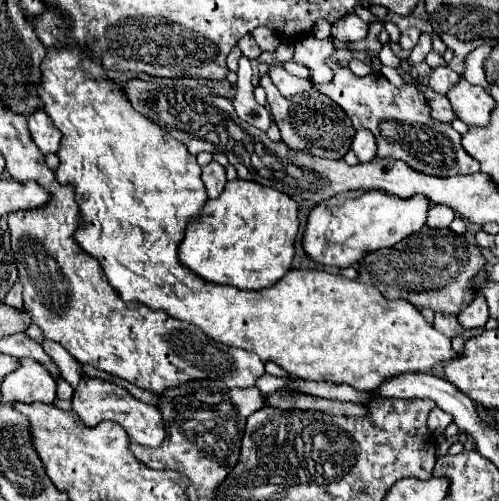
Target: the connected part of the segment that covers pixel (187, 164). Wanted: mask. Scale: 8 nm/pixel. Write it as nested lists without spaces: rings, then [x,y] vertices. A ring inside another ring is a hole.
[[[48,48],[42,64],[40,98],[44,110],[62,132],[56,178],[60,184],[74,186],[74,198],[80,208],[80,228],[74,232],[74,238],[102,264],[110,286],[122,300],[136,300],[164,310],[170,316],[198,326],[216,342],[256,352],[262,362],[274,362],[290,376],[348,384],[364,392],[374,390],[394,374],[428,372],[436,362],[446,362],[456,356],[450,338],[430,326],[412,304],[406,300],[390,302],[376,288],[340,274],[326,270],[290,270],[280,284],[260,292],[246,292],[202,280],[182,266],[178,258],[186,226],[200,216],[208,200],[196,156],[156,122],[136,112],[128,100],[124,100],[120,88],[112,88],[100,60],[84,56],[78,48]]]

